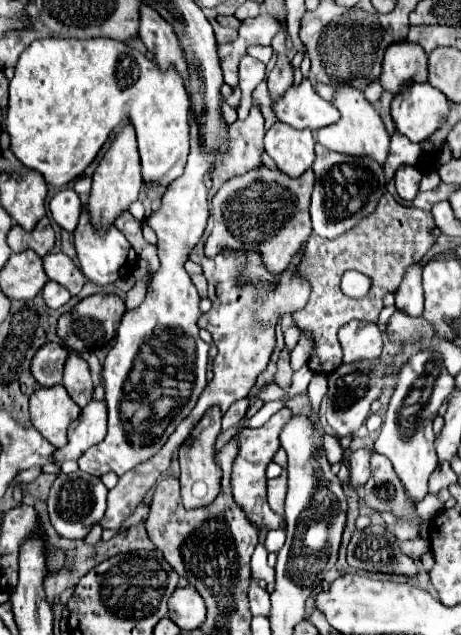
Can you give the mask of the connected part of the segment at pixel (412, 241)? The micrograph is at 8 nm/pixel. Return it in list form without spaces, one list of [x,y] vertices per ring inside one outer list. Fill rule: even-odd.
[[[385,192],[375,212],[365,216],[357,226],[347,230],[339,238],[325,240],[317,234],[309,236],[303,248],[301,272],[313,284],[313,292],[307,306],[293,314],[293,322],[297,328],[301,330],[305,328],[313,334],[315,348],[313,348],[309,364],[315,372],[329,374],[337,366],[341,366],[343,354],[341,344],[337,340],[337,332],[343,324],[351,320],[377,322],[377,316],[383,308],[383,296],[389,292],[395,294],[407,268],[417,264],[425,256],[425,252],[433,246],[435,238],[429,234],[433,226],[435,224],[429,212],[413,208],[413,206],[401,206],[389,192]],[[345,270],[363,272],[373,280],[373,286],[367,298],[353,300],[341,292],[339,280]]]

